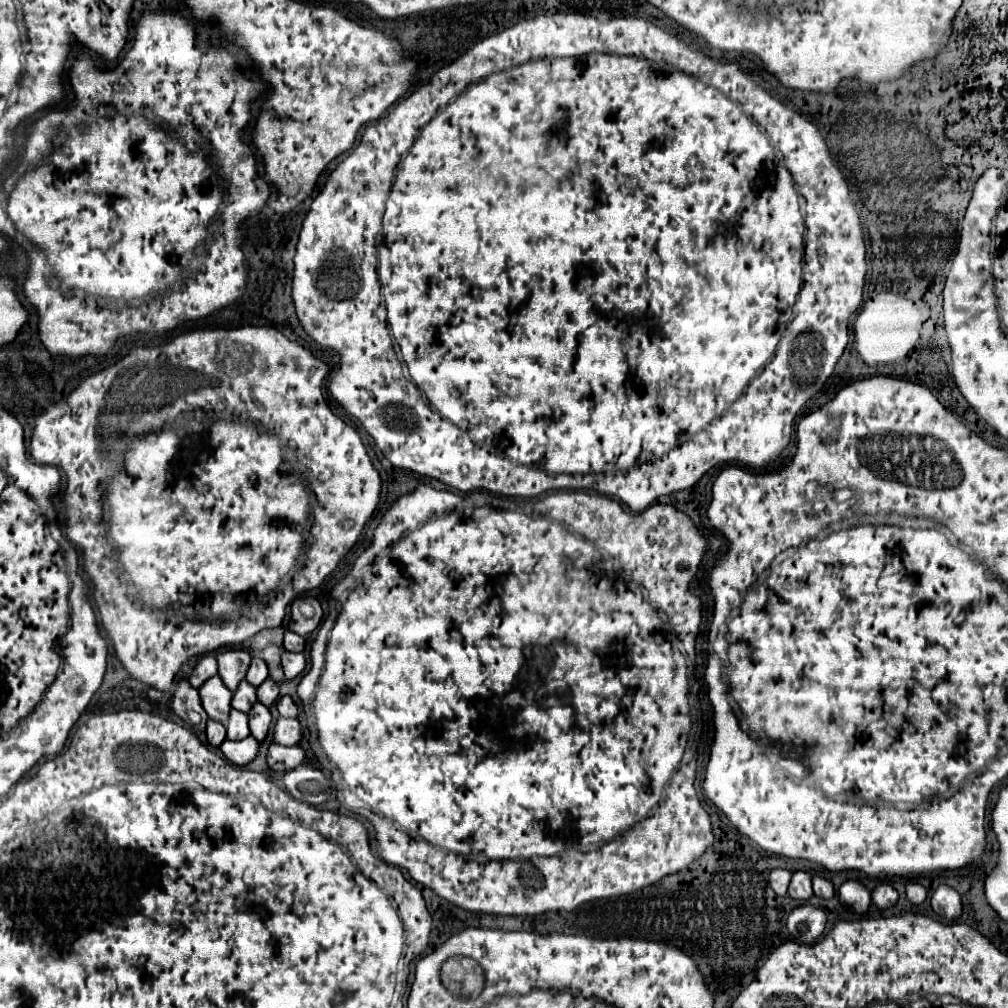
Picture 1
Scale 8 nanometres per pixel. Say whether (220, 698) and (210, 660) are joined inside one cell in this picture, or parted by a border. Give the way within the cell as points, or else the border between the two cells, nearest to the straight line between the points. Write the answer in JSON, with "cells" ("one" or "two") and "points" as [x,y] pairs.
{"cells":"two","points":[[198,690],[208,680],[211,680],[214,676],[218,675]]}

